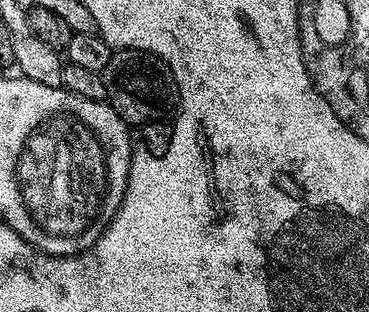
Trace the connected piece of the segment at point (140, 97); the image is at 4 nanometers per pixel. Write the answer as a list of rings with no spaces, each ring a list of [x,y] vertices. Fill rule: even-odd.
[[[134,48],[114,51],[100,73],[105,83],[105,100],[130,126],[150,124],[156,120],[168,121],[178,111],[179,97],[175,78],[155,54]]]

